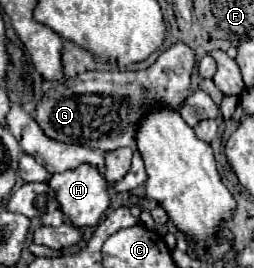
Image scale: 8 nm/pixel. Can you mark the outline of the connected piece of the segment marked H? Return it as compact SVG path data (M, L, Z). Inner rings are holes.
M82 164L76 170L66 170L62 174L54 174L50 178L48 186L56 192L56 198L58 198L58 204L62 208L62 212L68 216L68 220L76 228L96 226L100 216L104 214L104 210L110 204L110 200L108 200L108 182L104 180L104 176L96 168L92 168L88 164Z

